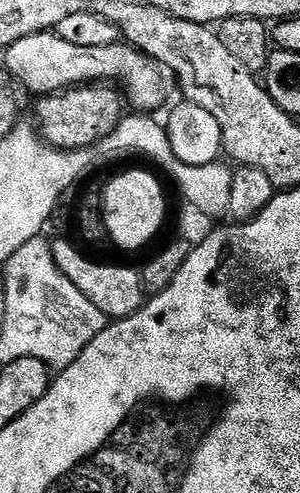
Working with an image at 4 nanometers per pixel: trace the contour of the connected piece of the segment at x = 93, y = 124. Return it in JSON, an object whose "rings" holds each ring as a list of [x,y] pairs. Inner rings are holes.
{"rings":[[[101,82],[45,94],[38,100],[41,101],[37,104],[38,125],[36,124],[36,127],[39,129],[41,139],[52,148],[59,148],[66,152],[89,150],[100,145],[101,141],[106,140],[123,120],[122,93],[116,87],[106,86]]]}

